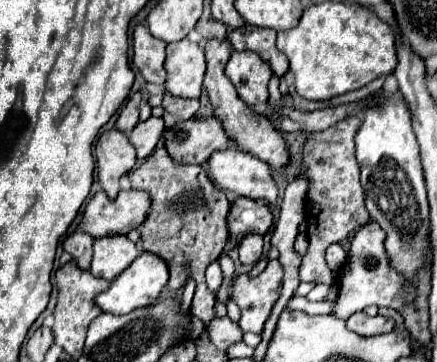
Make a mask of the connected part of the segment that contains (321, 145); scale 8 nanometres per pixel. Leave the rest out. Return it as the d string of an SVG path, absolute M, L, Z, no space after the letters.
M350 116L350 118L344 118L344 120L336 122L334 126L326 128L322 132L311 134L304 144L300 176L306 175L310 180L310 186L308 186L310 204L306 208L310 248L308 248L308 252L300 264L300 280L302 282L330 284L332 282L332 270L326 270L326 260L324 260L326 248L334 242L342 242L342 240L350 238L356 232L356 228L364 226L370 218L368 210L364 206L364 190L362 190L360 183L360 166L358 166L356 156L354 156L354 136L358 132L358 126L360 126L360 120L356 116Z

